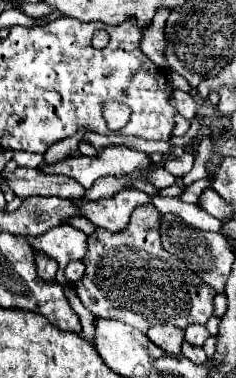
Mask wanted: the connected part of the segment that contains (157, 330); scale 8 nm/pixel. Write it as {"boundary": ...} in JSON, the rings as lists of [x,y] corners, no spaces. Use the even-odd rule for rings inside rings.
{"boundary":[[[155,325],[147,331],[147,337],[157,345],[161,347],[163,351],[171,353],[171,355],[177,355],[181,353],[181,343],[183,343],[183,331],[177,329],[177,327],[171,327],[171,325]]]}

